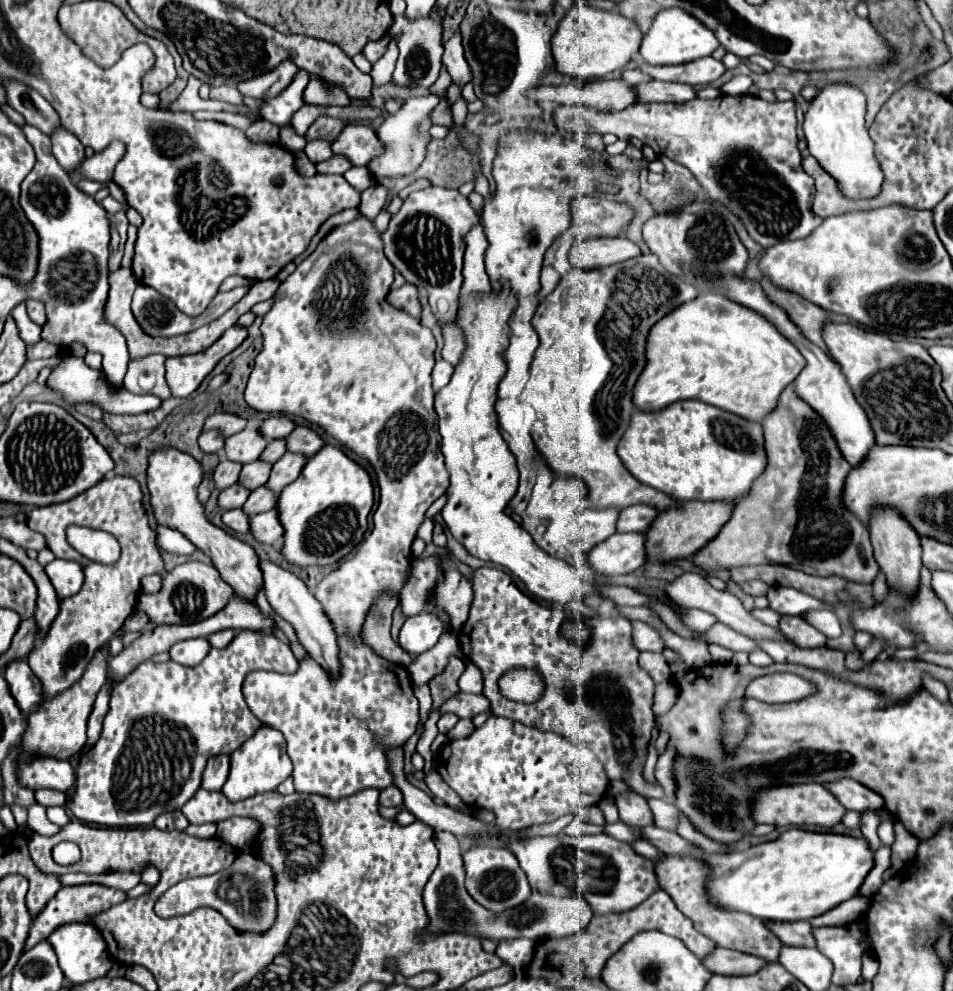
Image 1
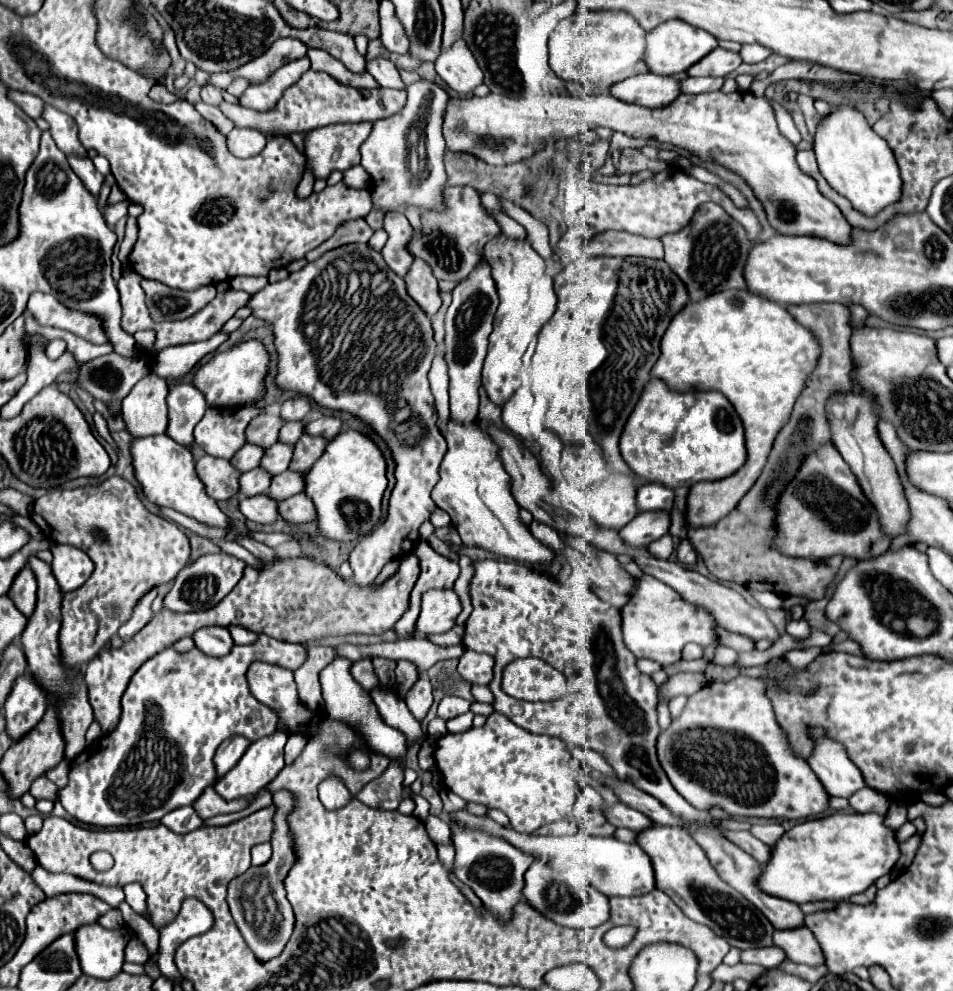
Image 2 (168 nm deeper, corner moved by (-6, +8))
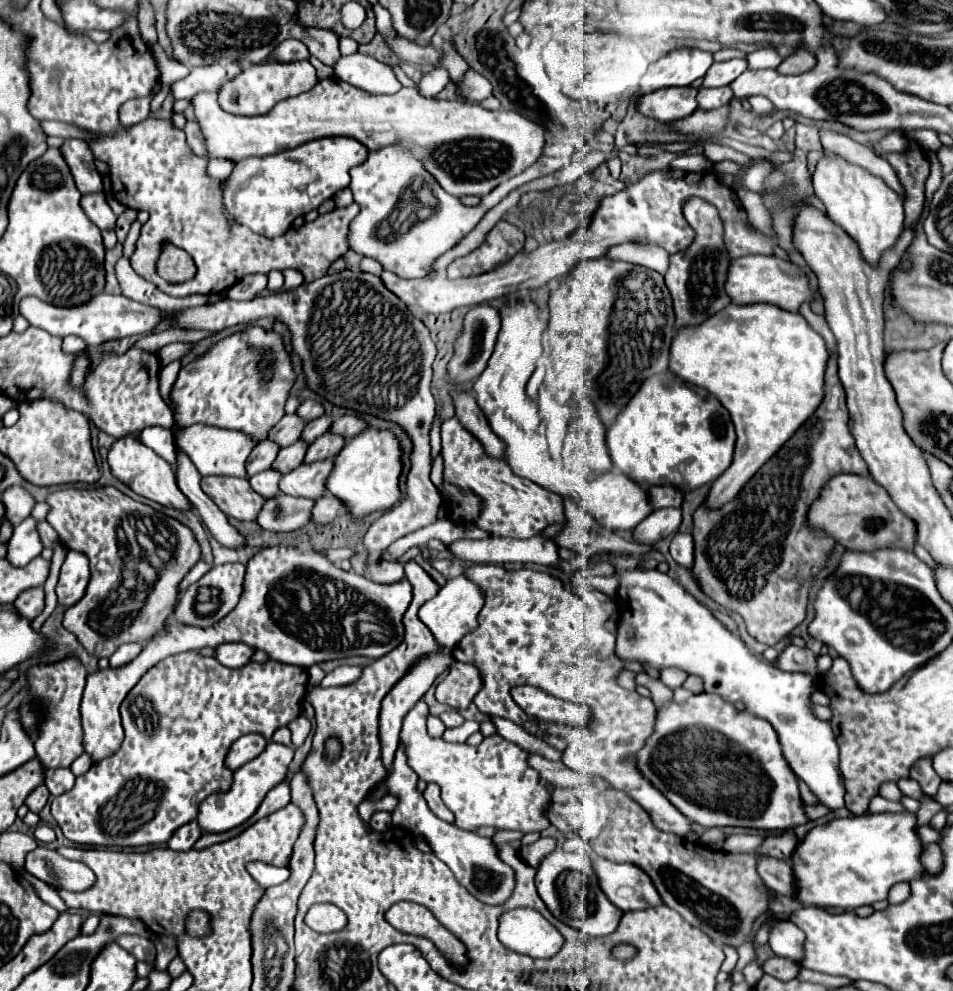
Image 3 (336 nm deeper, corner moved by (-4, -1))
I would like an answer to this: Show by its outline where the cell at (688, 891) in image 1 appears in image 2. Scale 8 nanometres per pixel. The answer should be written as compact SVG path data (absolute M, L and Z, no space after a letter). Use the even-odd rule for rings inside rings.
M652 824L650 828L636 832L636 844L652 860L656 872L656 888L666 892L688 918L712 928L734 948L748 950L772 946L774 928L768 918L718 876L708 856L704 856L704 850L684 830L676 826L672 828Z

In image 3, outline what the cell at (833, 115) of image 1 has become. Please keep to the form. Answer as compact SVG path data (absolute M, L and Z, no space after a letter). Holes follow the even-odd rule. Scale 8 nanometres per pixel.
M824 153L812 175L814 193L824 203L828 217L858 241L862 257L872 265L878 263L884 249L892 247L902 233L904 209L902 197L890 189L882 177L872 175L864 167L848 163L844 157Z

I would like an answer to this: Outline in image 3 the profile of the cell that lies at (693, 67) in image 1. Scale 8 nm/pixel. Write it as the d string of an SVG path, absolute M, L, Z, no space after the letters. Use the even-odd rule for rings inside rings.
M730 59L714 63L708 75L704 77L704 87L724 87L730 85L738 75L746 71L746 59Z

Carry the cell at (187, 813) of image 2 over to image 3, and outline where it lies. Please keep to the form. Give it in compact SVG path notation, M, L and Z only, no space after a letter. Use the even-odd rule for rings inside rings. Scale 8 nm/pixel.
M190 821L174 831L174 835L168 841L168 847L174 851L188 851L194 847L194 843L198 841L200 835L202 835L200 825L196 821Z

